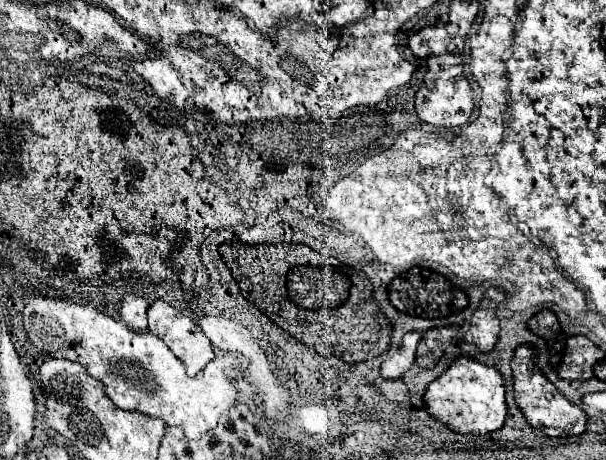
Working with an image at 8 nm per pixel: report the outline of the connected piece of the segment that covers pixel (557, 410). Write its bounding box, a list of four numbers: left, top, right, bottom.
[512,345,588,437]

